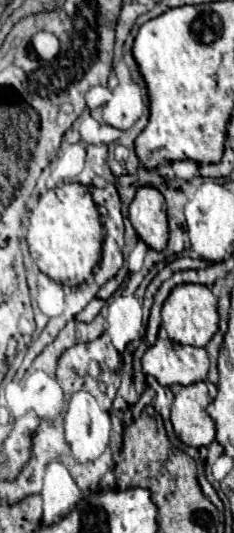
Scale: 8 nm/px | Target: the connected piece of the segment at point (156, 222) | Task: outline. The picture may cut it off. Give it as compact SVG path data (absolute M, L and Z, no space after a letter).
M140 187L130 203L128 219L138 237L154 251L164 251L168 243L166 201L154 187Z

